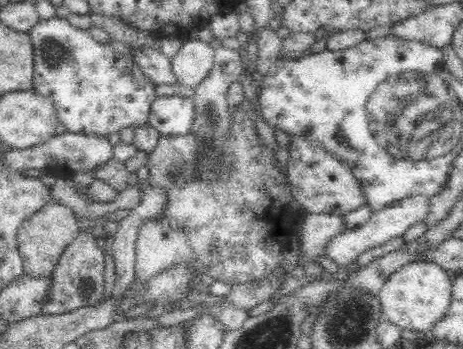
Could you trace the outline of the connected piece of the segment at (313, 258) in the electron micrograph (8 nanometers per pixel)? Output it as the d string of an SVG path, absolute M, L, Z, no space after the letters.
M306 214L299 228L300 254L296 265L306 268L316 264L326 256L328 242L342 231L342 216L338 214Z

